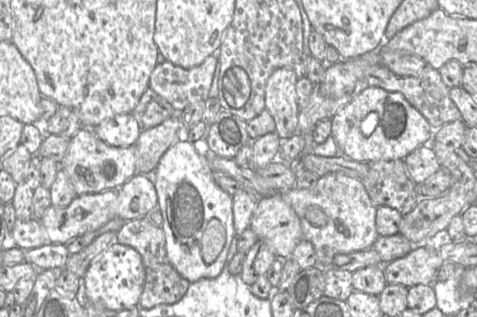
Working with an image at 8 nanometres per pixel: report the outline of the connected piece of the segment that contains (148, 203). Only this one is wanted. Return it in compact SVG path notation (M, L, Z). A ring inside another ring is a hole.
M137 173L117 190L115 217L124 221L143 219L157 207L158 199L152 177Z

